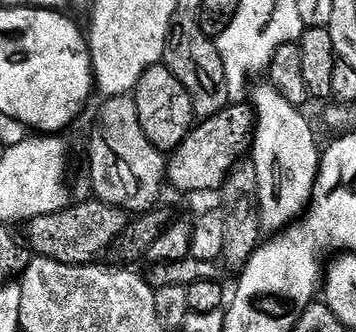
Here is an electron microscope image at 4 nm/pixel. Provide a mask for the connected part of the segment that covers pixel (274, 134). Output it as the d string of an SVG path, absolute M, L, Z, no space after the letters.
M263 81L259 88L252 90L249 102L255 108L255 133L253 136L253 162L257 169L259 186L259 222L267 233L278 233L291 226L306 212L315 182L319 176L321 146L315 140L311 123L270 82Z

